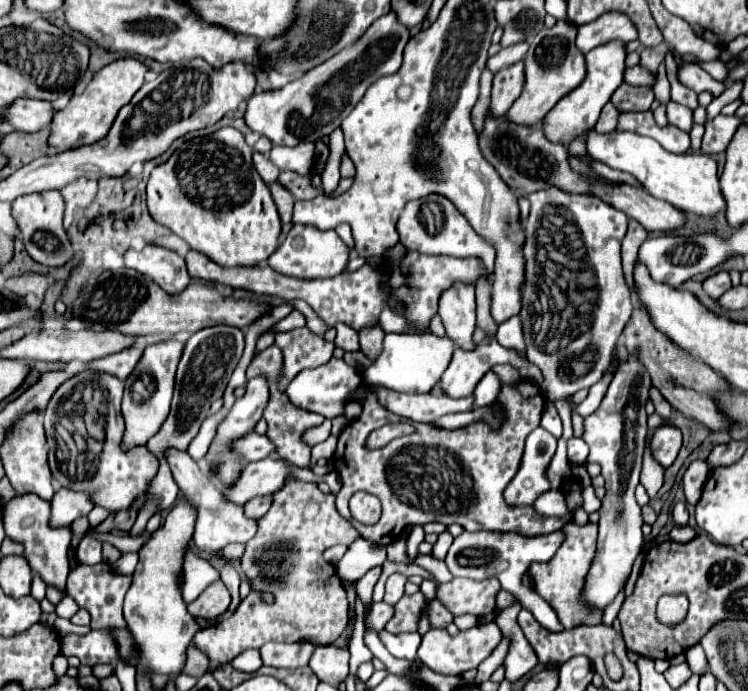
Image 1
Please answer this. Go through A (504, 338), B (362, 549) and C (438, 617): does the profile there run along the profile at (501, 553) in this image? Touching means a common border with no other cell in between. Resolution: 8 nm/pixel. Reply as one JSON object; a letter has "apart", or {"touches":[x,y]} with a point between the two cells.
{"A":"apart","B":"apart","C":"apart"}

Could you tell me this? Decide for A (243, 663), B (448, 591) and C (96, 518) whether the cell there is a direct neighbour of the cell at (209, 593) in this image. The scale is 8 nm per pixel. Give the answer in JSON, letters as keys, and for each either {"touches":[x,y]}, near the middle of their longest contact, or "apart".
{"A":"apart","B":"apart","C":"apart"}

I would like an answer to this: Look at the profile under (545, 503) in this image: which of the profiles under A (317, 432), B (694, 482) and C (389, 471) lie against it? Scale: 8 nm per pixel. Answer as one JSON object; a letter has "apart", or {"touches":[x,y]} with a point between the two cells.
{"A":"apart","B":"apart","C":{"touches":[555,515]}}

